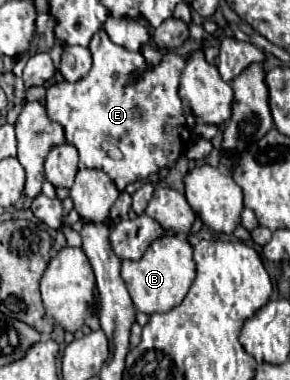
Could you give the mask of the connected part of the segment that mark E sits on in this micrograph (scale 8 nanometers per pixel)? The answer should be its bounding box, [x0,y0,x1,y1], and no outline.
[46,29,192,191]

